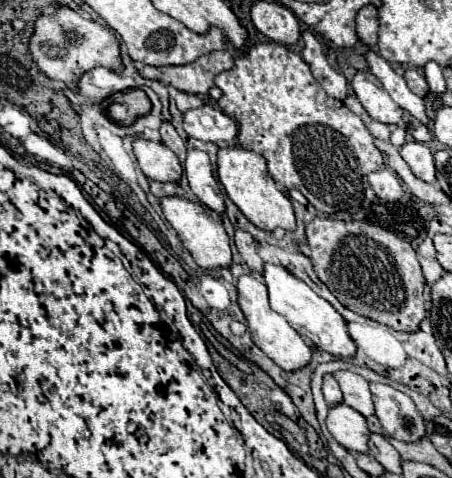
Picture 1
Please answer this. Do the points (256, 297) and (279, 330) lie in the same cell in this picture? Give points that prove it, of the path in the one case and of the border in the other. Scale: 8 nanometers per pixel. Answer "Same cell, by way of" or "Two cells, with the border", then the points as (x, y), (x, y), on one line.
Same cell, by way of (264, 317)

